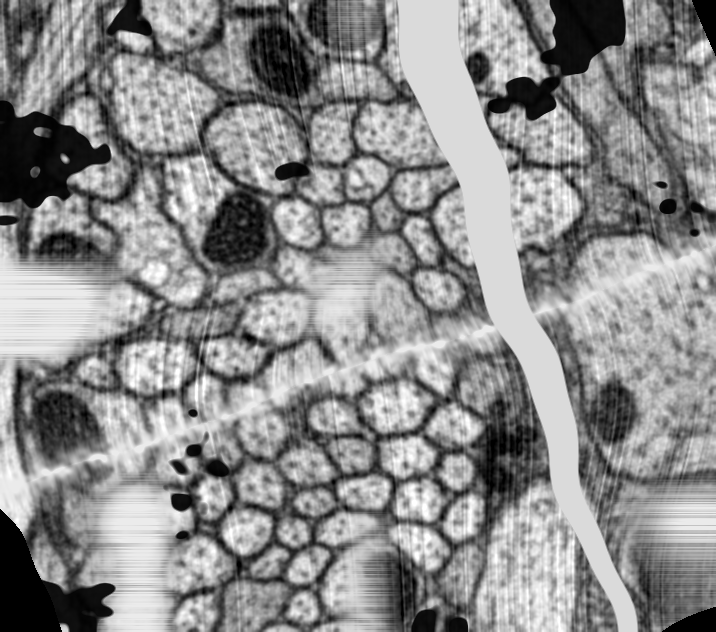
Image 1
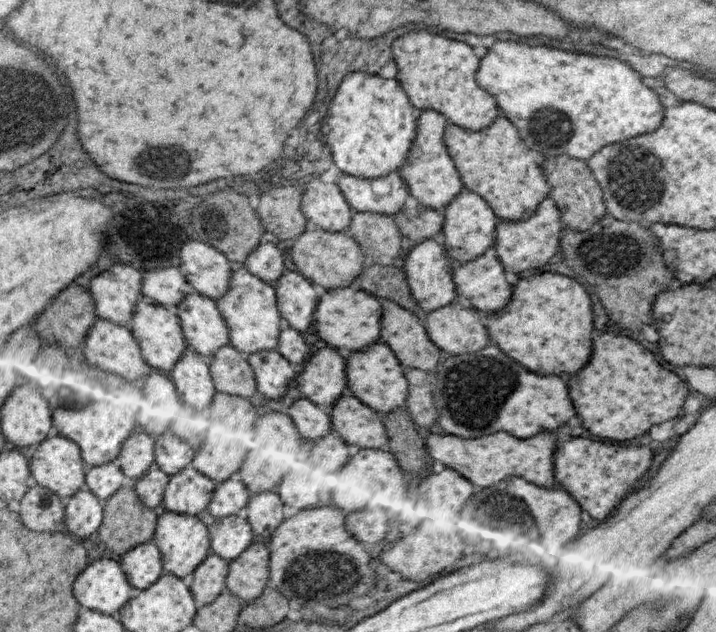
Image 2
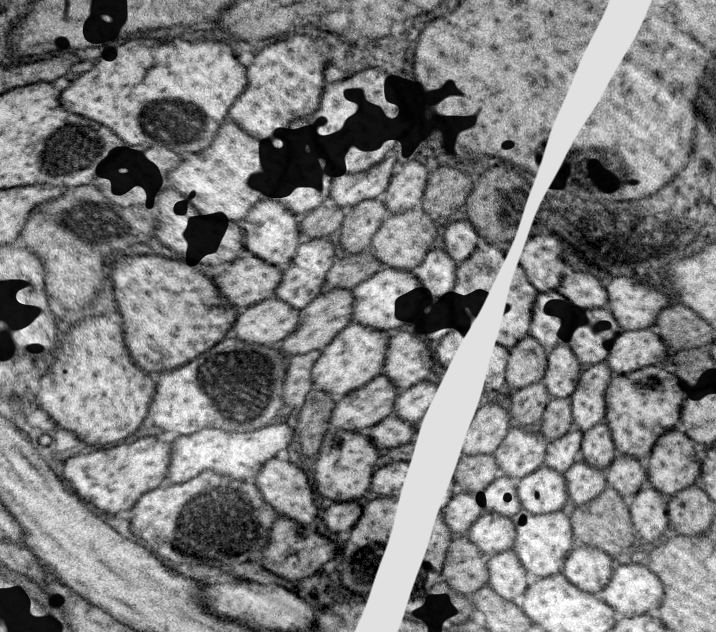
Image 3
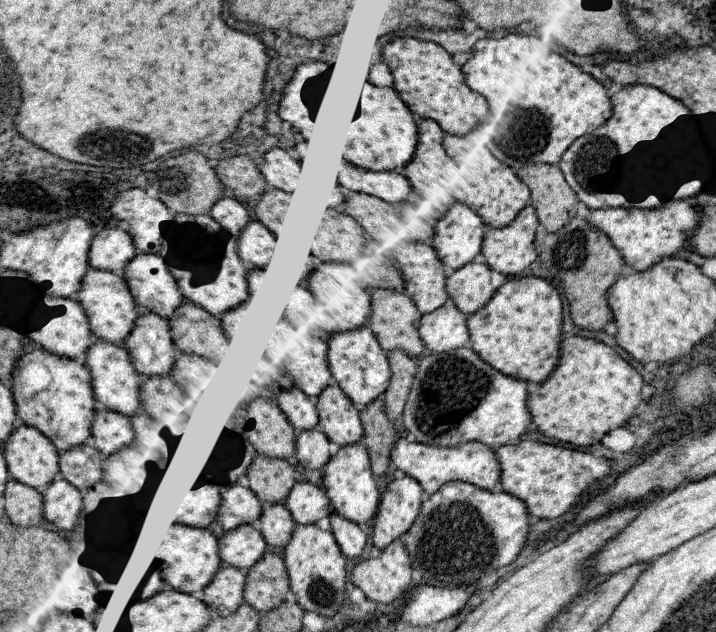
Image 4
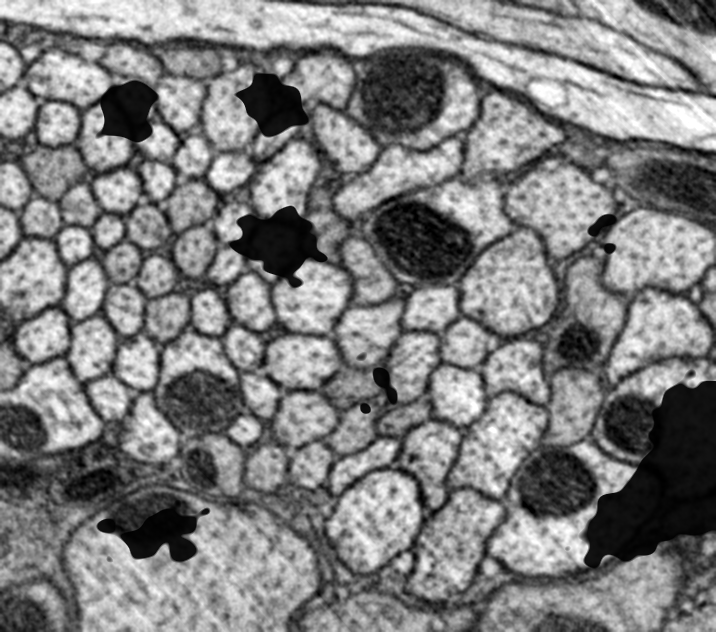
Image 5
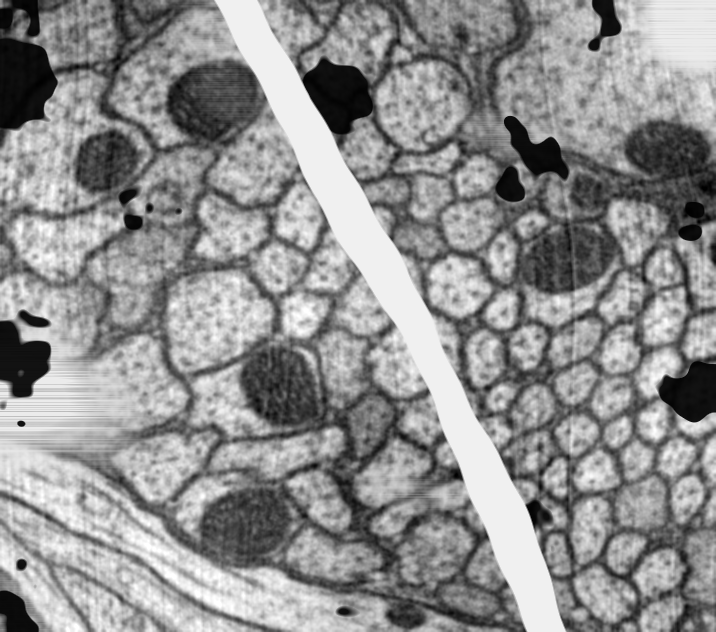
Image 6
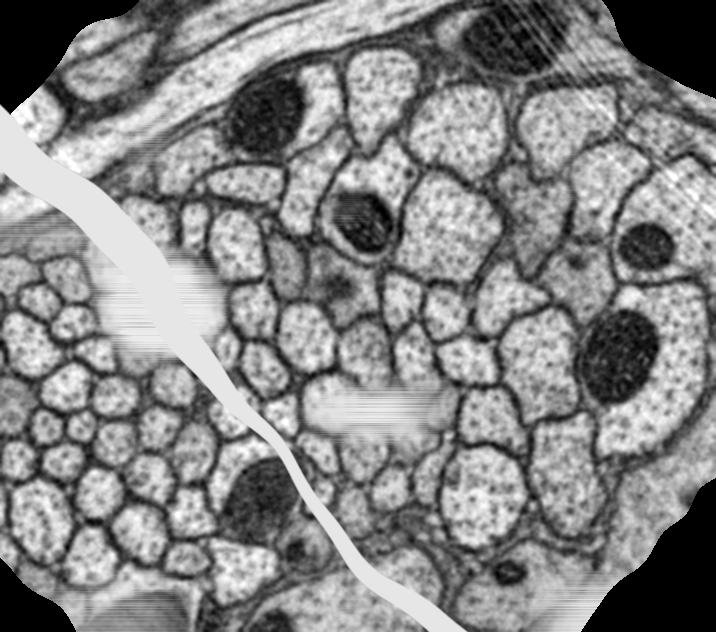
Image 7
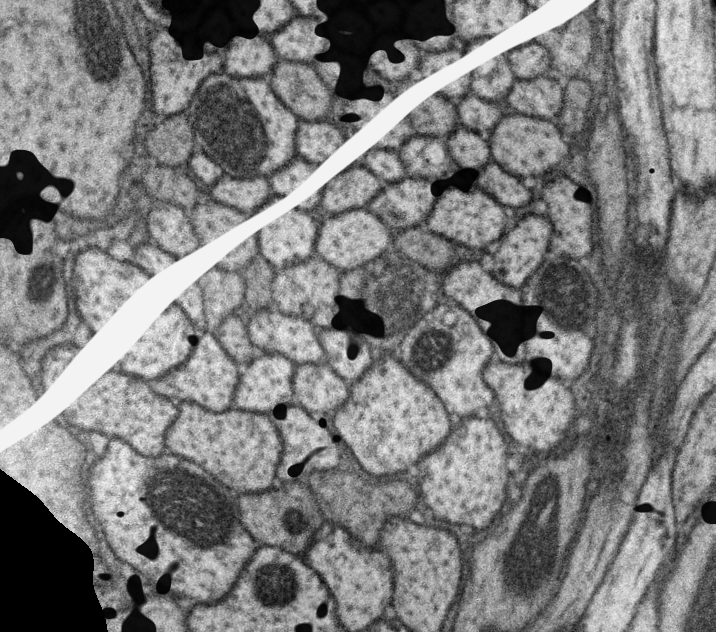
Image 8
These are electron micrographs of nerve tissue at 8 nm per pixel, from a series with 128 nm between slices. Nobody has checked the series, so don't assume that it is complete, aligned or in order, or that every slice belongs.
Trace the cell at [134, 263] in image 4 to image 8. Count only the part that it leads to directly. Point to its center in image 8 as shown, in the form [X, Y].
[250, 55]

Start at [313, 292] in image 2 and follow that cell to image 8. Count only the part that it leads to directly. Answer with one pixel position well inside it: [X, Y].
[245, 195]

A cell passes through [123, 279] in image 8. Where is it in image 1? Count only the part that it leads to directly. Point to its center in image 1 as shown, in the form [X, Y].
[525, 204]

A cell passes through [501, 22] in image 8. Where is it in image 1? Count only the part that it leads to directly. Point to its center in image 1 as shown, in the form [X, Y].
[195, 565]

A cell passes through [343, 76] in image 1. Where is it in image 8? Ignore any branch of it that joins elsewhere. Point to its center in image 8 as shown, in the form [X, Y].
[287, 515]

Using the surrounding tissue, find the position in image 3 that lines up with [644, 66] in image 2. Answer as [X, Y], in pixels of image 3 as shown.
[73, 57]

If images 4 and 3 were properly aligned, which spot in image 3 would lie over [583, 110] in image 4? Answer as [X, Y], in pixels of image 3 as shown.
[110, 97]

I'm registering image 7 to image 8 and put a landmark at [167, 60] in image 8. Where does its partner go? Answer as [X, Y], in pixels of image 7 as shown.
[227, 596]

